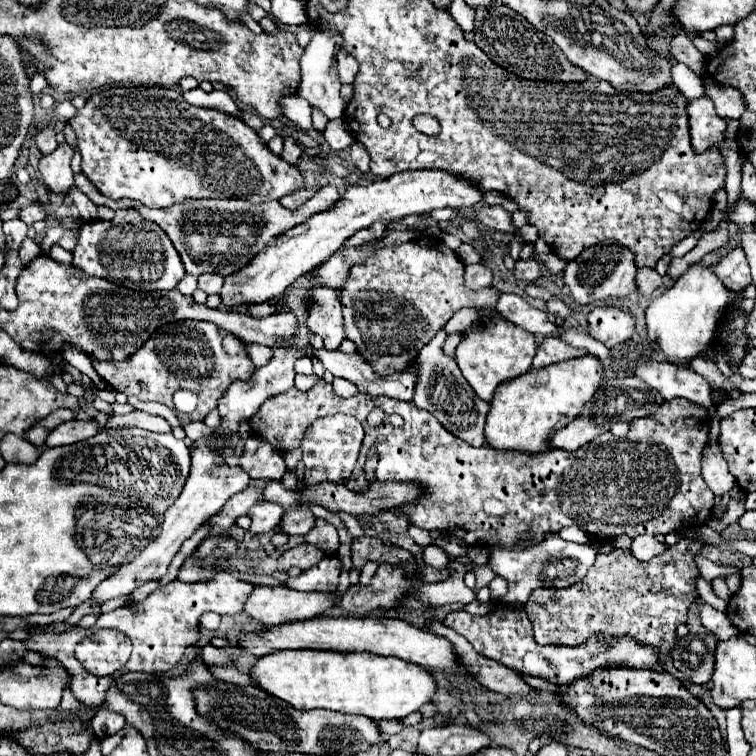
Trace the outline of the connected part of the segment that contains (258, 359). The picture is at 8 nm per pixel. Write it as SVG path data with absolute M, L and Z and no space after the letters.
M249 344L247 352L249 352L249 356L251 356L251 360L253 360L255 366L265 366L271 360L271 356L273 356L269 348L259 346L259 344Z

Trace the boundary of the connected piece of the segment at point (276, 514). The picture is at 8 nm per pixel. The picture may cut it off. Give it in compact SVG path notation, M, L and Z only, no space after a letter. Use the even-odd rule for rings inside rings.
M259 502L247 512L247 516L251 518L249 532L253 536L259 536L265 532L273 532L279 526L279 518L283 516L283 508L275 506L273 502Z

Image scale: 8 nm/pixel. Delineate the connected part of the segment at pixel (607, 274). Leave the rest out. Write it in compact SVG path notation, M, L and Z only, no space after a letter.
M595 244L575 260L571 260L565 268L563 280L571 290L571 296L577 304L591 304L591 302L609 302L619 300L629 294L635 294L635 262L631 250L619 244Z

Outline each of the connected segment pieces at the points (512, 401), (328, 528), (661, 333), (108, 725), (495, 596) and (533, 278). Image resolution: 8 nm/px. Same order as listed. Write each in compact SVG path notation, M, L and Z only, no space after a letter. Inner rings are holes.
M587 354L583 358L551 364L547 368L531 368L527 374L523 374L523 378L505 382L499 386L499 390L495 390L495 398L491 400L491 410L485 424L487 444L495 450L515 450L525 454L545 452L547 438L581 414L583 406L599 388L601 378L603 368L599 360Z
M317 518L315 526L311 528L309 536L305 536L307 544L319 546L327 556L335 556L335 552L339 550L339 536L335 526L331 526L327 520Z
M701 262L691 264L683 276L661 296L657 296L647 308L647 330L653 346L659 346L667 358L695 358L717 338L717 326L731 300L731 292L713 274L709 266Z
M99 710L91 720L91 728L95 730L95 734L99 734L99 738L113 736L123 726L125 726L125 716L117 714L113 710Z
M495 576L495 578L489 582L489 590L491 590L491 600L493 600L493 602L499 602L499 600L505 596L505 592L507 592L507 582L503 582L503 578Z
M529 258L529 260L519 260L515 262L515 270L513 270L517 280L525 280L529 284L537 282L541 278L541 262Z

